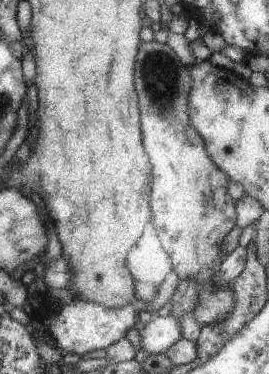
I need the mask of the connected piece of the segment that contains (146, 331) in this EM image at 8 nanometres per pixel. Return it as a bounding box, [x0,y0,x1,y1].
[139,315,182,353]

